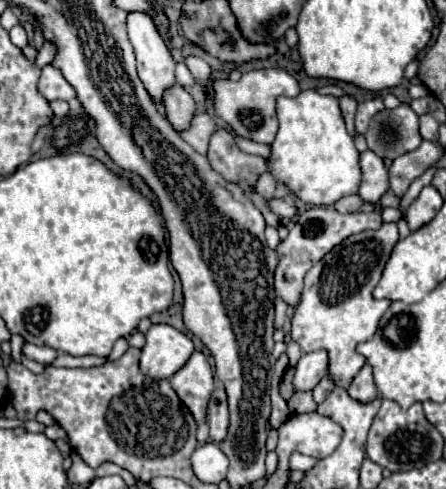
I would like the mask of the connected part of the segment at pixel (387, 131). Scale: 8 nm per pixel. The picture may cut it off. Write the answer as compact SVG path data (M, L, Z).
M400 103L392 111L378 113L370 121L366 141L368 149L378 153L382 159L394 159L402 153L414 151L422 143L418 115L406 103Z

